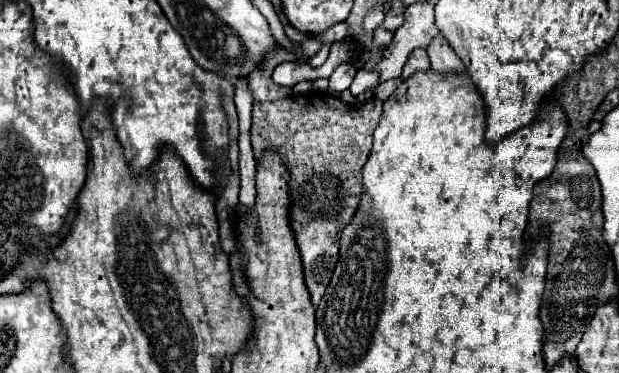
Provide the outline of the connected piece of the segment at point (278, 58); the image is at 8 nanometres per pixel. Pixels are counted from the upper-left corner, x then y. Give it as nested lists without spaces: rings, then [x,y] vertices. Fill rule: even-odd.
[[[280,49],[276,55],[272,55],[270,59],[266,59],[254,73],[248,75],[248,89],[252,91],[252,97],[256,103],[262,103],[262,101],[276,101],[280,97],[286,97],[286,95],[292,95],[292,89],[290,87],[282,87],[282,85],[276,85],[270,75],[272,75],[272,69],[278,65],[278,63],[284,63],[284,61],[294,61],[296,55],[286,51],[286,49]]]

